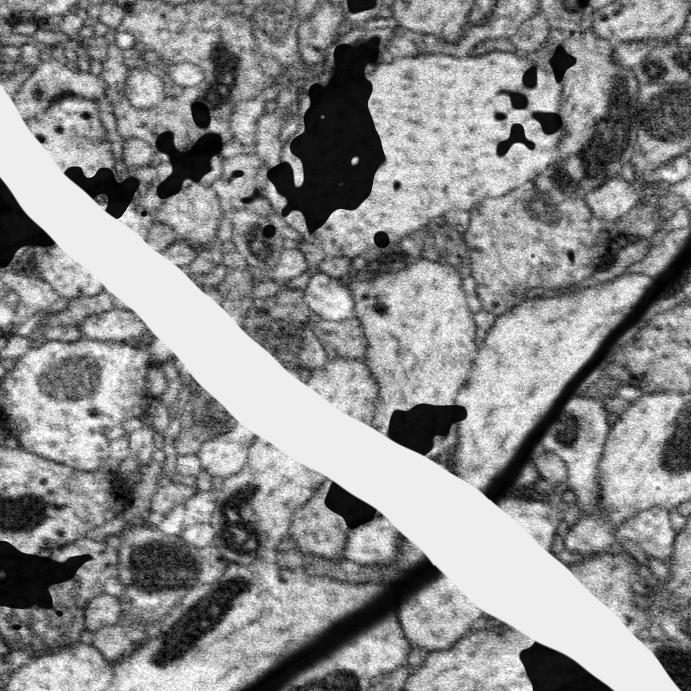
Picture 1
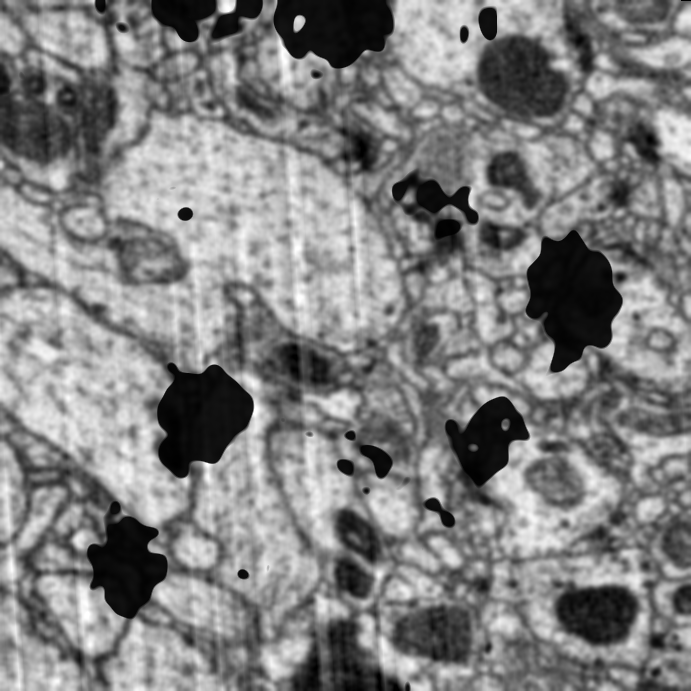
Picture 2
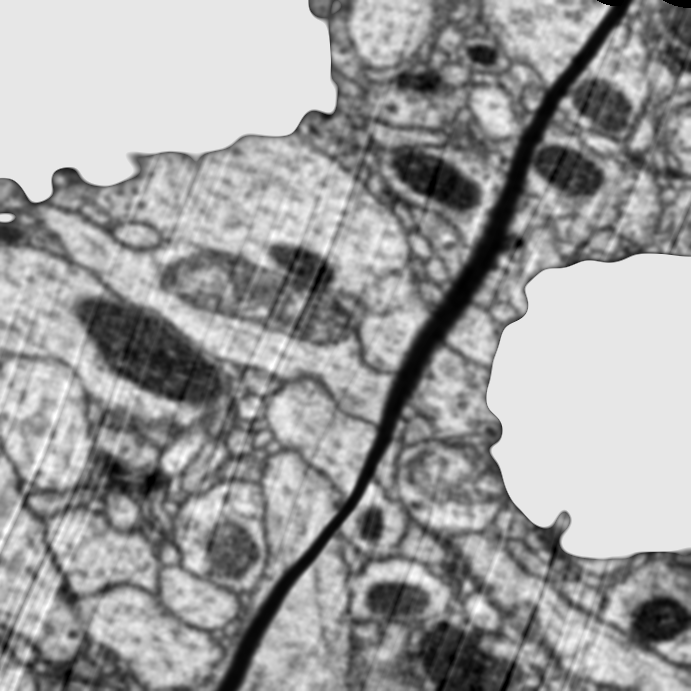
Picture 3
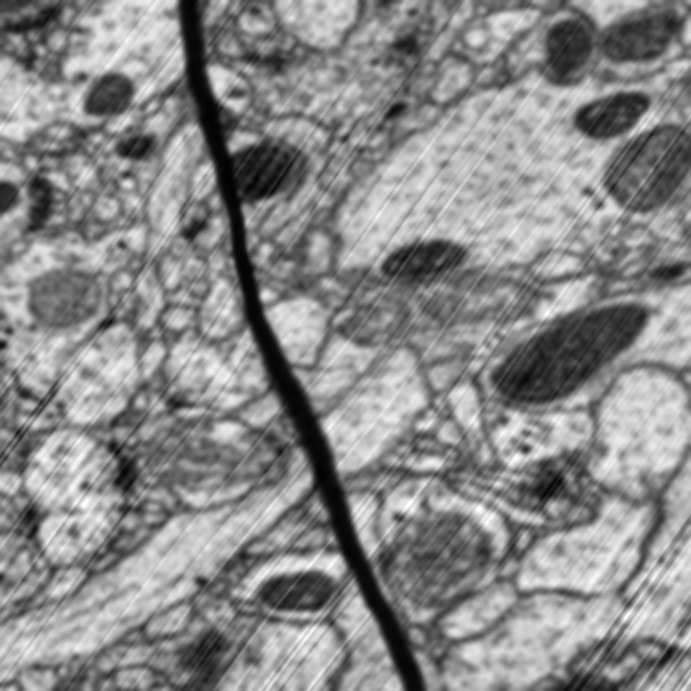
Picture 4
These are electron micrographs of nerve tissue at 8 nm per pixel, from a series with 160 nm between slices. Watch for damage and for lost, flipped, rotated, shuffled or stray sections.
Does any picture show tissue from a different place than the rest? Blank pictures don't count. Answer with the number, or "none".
none

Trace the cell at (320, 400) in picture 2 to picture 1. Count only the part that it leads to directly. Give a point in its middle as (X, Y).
(325, 295)

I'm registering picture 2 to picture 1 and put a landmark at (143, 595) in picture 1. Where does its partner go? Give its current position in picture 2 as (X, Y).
(454, 663)

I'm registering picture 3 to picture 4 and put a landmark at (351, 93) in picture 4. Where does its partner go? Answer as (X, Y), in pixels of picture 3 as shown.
(358, 94)

